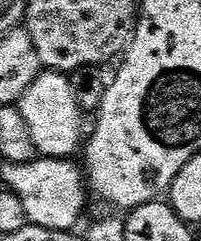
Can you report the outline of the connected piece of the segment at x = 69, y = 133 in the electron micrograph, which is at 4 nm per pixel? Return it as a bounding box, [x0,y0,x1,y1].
[19,71,83,159]

